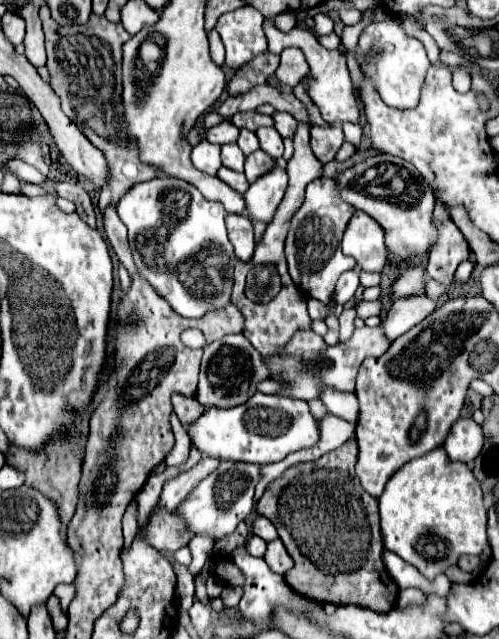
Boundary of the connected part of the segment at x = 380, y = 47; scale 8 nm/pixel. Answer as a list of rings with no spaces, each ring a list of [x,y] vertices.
[[[396,20],[368,24],[356,48],[356,58],[364,66],[366,74],[374,80],[382,100],[392,108],[414,108],[420,98],[424,74],[430,66],[422,42],[408,38]]]

